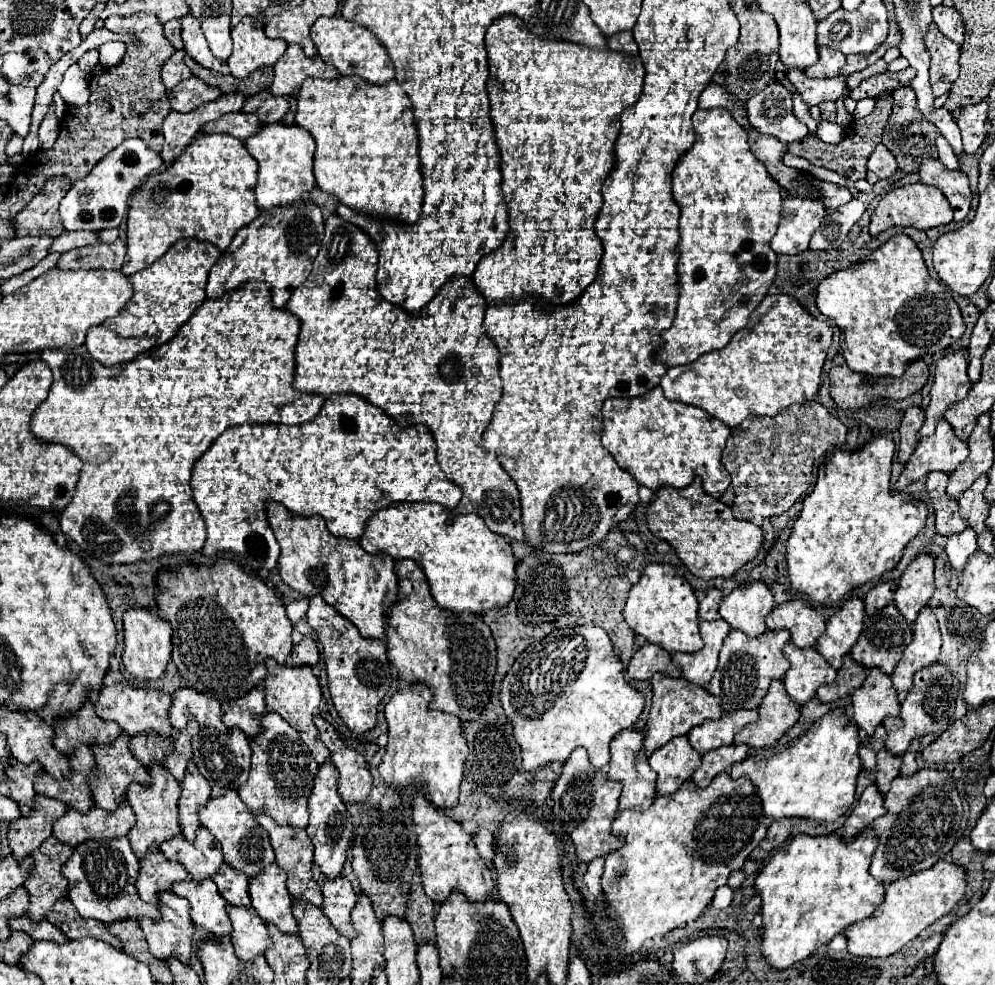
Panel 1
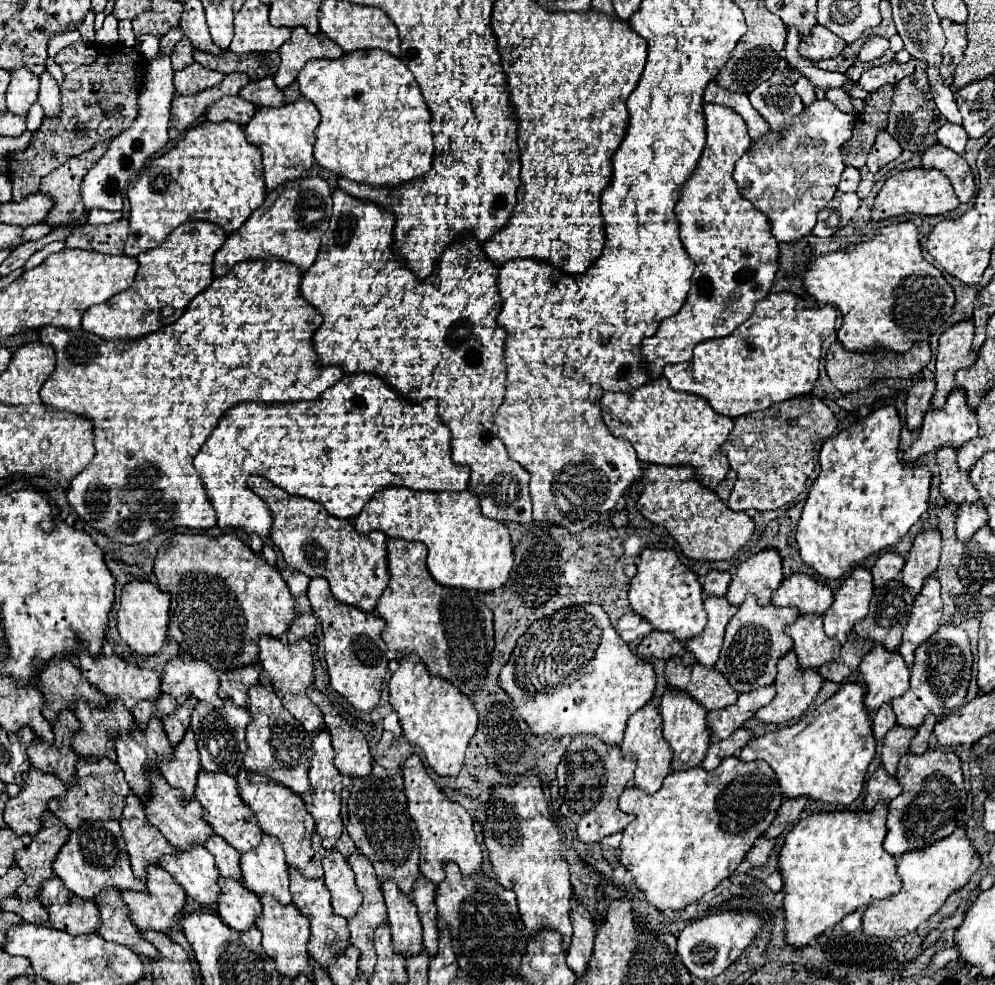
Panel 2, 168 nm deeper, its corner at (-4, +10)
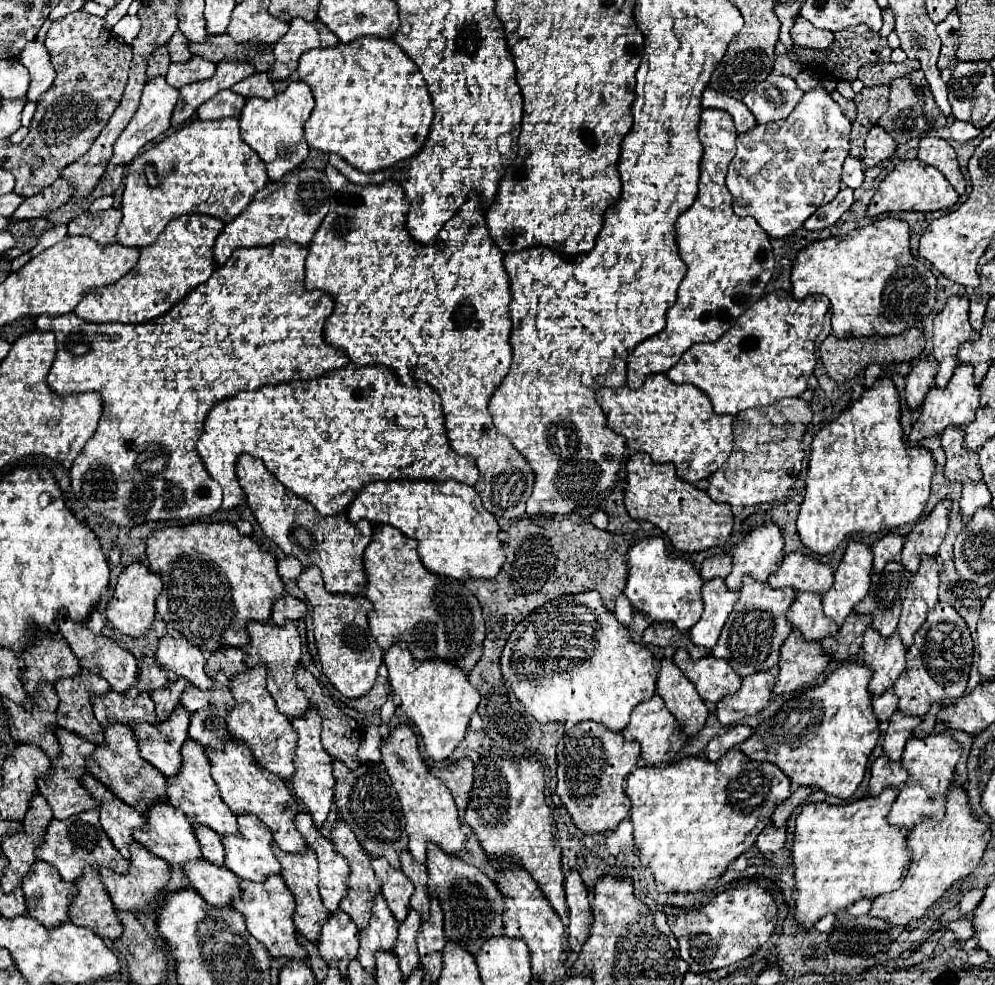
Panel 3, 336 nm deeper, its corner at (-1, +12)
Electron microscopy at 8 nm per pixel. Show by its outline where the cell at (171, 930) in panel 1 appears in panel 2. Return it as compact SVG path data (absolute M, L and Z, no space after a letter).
M148 867L148 881L146 881L146 891L122 891L124 903L128 905L130 911L130 919L134 921L134 925L140 931L160 931L164 935L170 935L172 925L176 923L176 917L182 915L184 903L186 903L186 893L184 889L170 877L170 873L166 873L162 867Z

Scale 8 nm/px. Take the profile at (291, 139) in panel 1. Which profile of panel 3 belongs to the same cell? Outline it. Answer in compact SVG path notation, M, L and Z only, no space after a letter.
M291 81L289 87L283 93L277 93L273 99L247 99L239 115L241 139L265 161L267 175L271 181L281 179L281 175L293 171L307 159L309 147L303 137L303 125L313 111L313 103L313 93L303 81Z

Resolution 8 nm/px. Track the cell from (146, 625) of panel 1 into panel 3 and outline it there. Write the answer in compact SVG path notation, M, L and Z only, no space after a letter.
M135 561L123 569L117 579L113 597L107 603L107 619L113 623L115 629L129 637L141 637L149 631L153 617L155 617L155 597L161 593L161 579L147 569L147 565Z

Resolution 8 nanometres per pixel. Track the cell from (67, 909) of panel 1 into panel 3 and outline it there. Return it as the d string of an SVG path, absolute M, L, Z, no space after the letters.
M35 861L27 877L23 877L23 893L27 915L45 927L69 921L69 905L77 895L73 883L65 883L57 869L45 861Z

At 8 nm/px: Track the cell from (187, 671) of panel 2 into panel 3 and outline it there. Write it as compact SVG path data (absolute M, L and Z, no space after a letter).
M167 633L165 637L161 637L159 649L155 653L159 665L167 669L169 681L175 681L181 675L203 691L211 689L211 679L203 669L207 663L207 655L199 647L193 647L193 643L185 639L171 639L171 637L181 637L181 635Z

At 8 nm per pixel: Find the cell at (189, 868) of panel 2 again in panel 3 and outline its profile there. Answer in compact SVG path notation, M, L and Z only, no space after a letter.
M165 799L165 803L153 803L153 807L149 807L149 815L145 815L145 819L147 819L145 827L137 829L133 833L133 839L137 843L141 843L147 851L151 851L153 855L165 859L167 863L179 865L179 867L183 867L189 859L201 859L199 843L193 835L191 823L185 819L183 811L173 809L167 799Z

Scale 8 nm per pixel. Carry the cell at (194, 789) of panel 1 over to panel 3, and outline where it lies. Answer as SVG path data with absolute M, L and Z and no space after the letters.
M179 705L169 719L159 723L137 723L131 727L139 753L165 777L173 777L181 767L181 743L187 739L189 713Z

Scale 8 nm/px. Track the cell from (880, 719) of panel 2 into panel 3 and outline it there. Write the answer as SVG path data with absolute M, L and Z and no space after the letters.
M885 691L873 699L873 709L879 721L887 721L897 711L897 695L893 691Z

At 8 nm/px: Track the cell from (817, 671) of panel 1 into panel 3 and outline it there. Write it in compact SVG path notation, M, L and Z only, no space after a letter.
M807 591L795 597L787 611L787 621L797 627L807 641L823 641L823 637L835 635L839 629L833 619L825 617L821 595L809 595Z

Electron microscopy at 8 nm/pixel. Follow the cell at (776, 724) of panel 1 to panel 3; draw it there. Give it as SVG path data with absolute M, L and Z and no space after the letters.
M793 629L781 647L779 679L773 697L813 687L817 677L829 665L829 659L831 657L821 649L821 643L809 643L801 631Z

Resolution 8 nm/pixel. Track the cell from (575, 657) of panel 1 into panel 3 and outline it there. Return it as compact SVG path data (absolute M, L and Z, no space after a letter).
M599 591L559 595L557 599L529 613L513 629L503 647L501 673L511 683L527 713L531 713L539 723L559 721L565 725L575 725L581 721L597 721L611 731L623 731L629 725L633 707L655 695L657 679L653 653L631 639L629 629L621 625L605 607Z

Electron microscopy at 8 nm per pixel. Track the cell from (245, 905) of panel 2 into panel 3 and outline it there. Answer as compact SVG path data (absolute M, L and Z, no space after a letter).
M197 859L185 863L185 877L197 889L201 897L205 897L211 905L231 905L231 901L241 895L239 879L227 867L217 867L205 859Z

